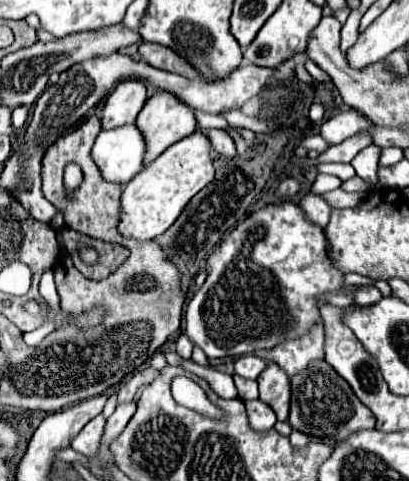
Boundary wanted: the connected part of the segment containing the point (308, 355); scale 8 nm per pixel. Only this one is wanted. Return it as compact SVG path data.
M316 325L308 335L280 343L274 349L256 351L256 355L260 359L276 361L278 367L282 367L282 371L286 371L292 377L298 371L306 369L310 361L324 359L324 325Z

